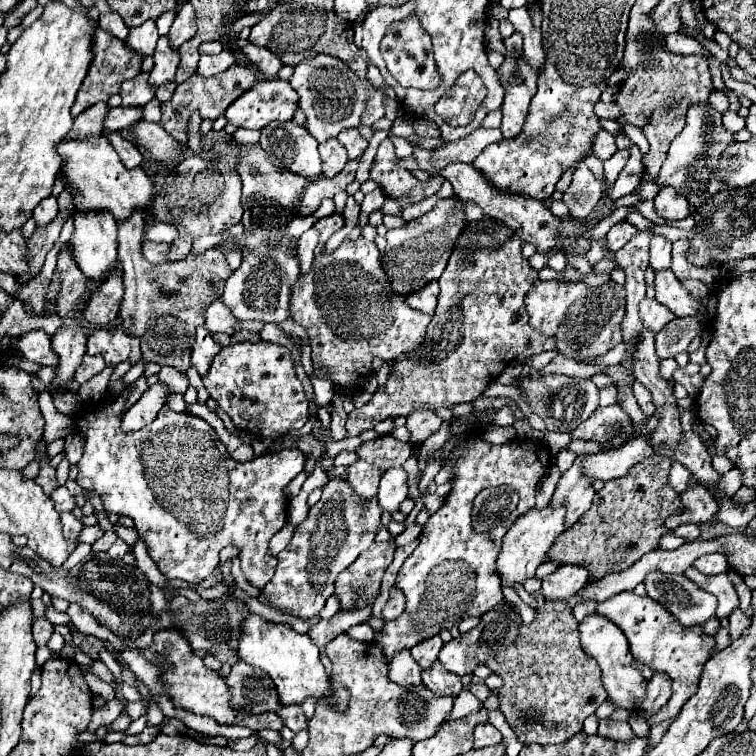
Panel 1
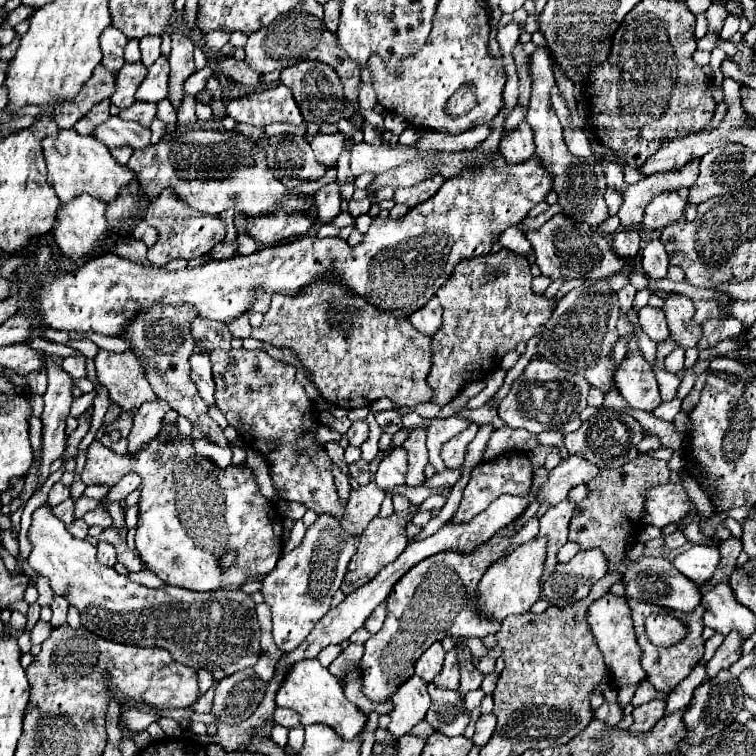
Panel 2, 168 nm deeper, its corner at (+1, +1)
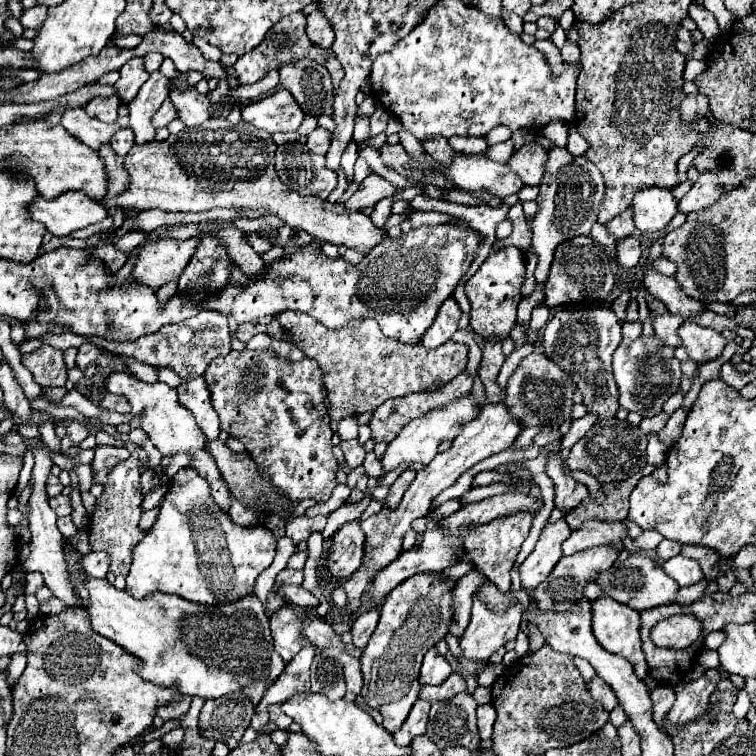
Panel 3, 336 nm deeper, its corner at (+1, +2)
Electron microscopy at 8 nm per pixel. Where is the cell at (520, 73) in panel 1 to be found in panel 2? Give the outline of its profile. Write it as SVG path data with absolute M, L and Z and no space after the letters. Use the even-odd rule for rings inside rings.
M515 130L505 136L499 144L499 154L505 158L507 164L519 164L529 160L529 156L535 154L531 130Z

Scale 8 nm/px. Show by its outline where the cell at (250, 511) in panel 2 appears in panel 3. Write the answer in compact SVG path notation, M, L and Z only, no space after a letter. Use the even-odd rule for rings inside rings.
M183 467L171 479L169 491L165 493L157 519L153 527L145 533L145 537L133 549L133 565L127 573L127 591L133 597L147 595L149 591L165 591L181 595L183 599L201 603L201 605L217 605L231 603L241 595L253 593L253 585L257 575L273 563L277 539L271 529L265 525L241 527L235 525L227 511L219 509L211 497L209 483L201 477L193 467Z

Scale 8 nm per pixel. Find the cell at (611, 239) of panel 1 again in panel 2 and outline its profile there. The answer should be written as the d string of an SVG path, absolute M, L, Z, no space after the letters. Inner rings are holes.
M625 230L617 232L613 236L613 248L621 258L633 258L639 252L639 232L637 230Z

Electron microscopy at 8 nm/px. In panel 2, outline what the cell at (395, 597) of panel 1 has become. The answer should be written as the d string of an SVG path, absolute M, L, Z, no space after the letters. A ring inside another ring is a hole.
M385 602L383 604L379 604L375 610L373 610L373 614L365 620L365 624L363 624L363 628L367 630L367 632L371 632L371 634L375 634L381 626L383 626L383 620L385 620L385 614L387 614L387 608L385 608Z

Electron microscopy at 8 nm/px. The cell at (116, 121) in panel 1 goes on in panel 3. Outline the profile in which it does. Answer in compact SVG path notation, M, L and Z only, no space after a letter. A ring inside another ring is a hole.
M165 99L165 103L161 105L161 109L153 115L151 123L153 123L155 129L159 129L159 127L167 127L167 123L169 123L171 119L175 119L175 111L173 111L173 105L169 103L169 99Z

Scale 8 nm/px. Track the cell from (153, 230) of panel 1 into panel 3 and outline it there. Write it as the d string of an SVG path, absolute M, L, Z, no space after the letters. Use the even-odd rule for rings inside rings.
M127 231L117 243L115 247L121 247L121 251L133 251L137 245L141 245L145 241L147 233L145 231Z

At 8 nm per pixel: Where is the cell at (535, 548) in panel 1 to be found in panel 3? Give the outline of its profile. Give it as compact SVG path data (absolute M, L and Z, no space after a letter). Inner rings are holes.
M475 593L473 595L473 613L471 613L471 621L461 637L461 651L463 651L463 661L461 667L471 673L471 675L477 675L479 669L483 669L487 663L489 663L489 657L491 653L495 653L499 647L503 647L509 639L515 639L517 637L517 631L519 631L519 623L521 623L521 617L523 617L523 603L511 603L503 613L495 613L491 611L483 601L481 597Z

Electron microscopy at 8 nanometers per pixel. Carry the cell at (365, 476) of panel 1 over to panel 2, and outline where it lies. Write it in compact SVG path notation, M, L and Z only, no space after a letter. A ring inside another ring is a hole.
M375 482L359 486L357 490L351 490L351 498L345 506L345 516L343 520L339 520L345 532L349 532L351 536L361 536L367 524L379 514L383 498L385 498L385 492Z

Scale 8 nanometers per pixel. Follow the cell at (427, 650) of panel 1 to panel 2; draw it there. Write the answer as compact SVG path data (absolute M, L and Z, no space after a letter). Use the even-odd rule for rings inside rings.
M441 642L433 644L415 664L415 674L421 676L425 682L431 682L439 672L441 672L441 664L443 664L445 652L441 648Z

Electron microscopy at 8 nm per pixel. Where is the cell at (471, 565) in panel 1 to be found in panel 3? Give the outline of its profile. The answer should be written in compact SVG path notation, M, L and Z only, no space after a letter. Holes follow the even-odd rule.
M417 573L409 579L405 579L403 583L399 583L387 597L385 603L381 607L381 619L377 629L373 631L363 655L361 655L361 671L363 671L363 687L365 693L361 693L361 697L365 699L365 703L373 709L377 709L383 715L383 727L391 733L395 731L409 715L417 693L419 693L419 667L423 661L423 655L437 645L437 641L441 641L447 633L449 633L449 625L451 625L451 617L453 617L453 587L455 587L455 579L445 579L441 577L441 573Z

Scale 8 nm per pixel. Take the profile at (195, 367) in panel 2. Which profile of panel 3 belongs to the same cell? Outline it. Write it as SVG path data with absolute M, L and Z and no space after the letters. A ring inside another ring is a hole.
M203 375L197 379L183 379L181 385L177 387L177 391L179 391L181 403L185 407L189 407L189 411L193 411L197 425L201 427L205 437L207 439L219 437L219 417L211 405L209 387L207 387Z

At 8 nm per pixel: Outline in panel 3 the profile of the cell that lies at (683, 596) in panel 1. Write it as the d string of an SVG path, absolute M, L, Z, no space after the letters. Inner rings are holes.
M633 553L623 563L613 565L609 571L601 573L597 583L603 587L605 595L609 595L615 601L621 601L621 603L625 603L625 605L629 605L637 611L651 609L651 607L657 607L657 605L675 603L677 593L679 593L679 585L673 579L669 579L669 575L665 575L663 567L657 565L645 553Z

